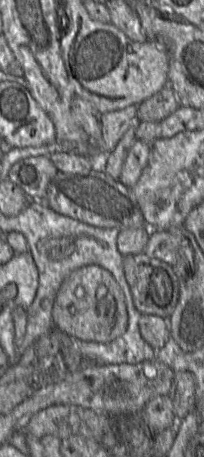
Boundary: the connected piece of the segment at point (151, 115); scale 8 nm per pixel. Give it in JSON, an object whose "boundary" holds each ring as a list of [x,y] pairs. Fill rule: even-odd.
{"boundary":[[[170,86],[137,105],[137,120],[140,122],[161,122],[180,106],[179,100]]]}

